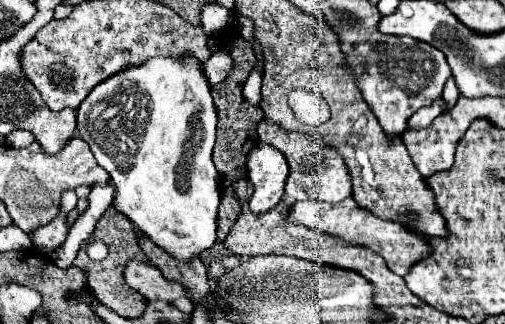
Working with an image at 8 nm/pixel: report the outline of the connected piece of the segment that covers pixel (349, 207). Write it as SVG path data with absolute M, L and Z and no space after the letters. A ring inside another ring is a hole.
M347 197L341 203L297 201L291 207L289 223L301 223L301 225L319 229L319 231L329 233L329 235L339 235L339 237L343 237L347 241L355 241L355 243L359 243L359 245L363 245L363 247L379 253L387 261L387 267L395 275L401 275L401 277L405 277L407 271L411 271L411 267L419 259L427 259L431 255L431 245L429 245L429 241L425 237L419 237L419 235L407 231L399 223L383 221L383 219L375 217L371 211L359 207L353 197Z

